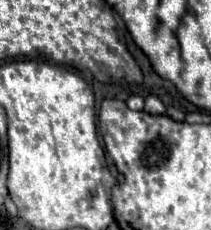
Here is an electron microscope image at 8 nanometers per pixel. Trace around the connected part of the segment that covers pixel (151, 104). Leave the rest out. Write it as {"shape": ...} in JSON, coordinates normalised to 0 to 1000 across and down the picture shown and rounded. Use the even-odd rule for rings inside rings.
{"shape":[[[701,422],[692,457],[682,457],[682,483],[701,483],[711,500],[777,500],[787,465],[768,457],[768,439],[749,422]]]}

